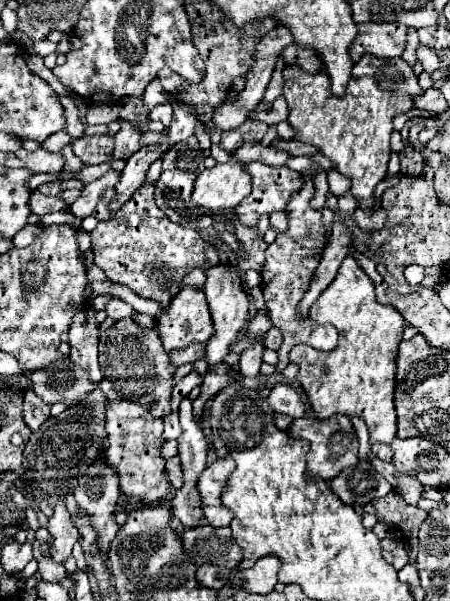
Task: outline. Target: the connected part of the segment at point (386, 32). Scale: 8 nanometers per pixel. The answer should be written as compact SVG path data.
M358 24L358 36L352 44L352 60L358 62L364 54L378 58L396 58L406 48L406 26L400 24Z

